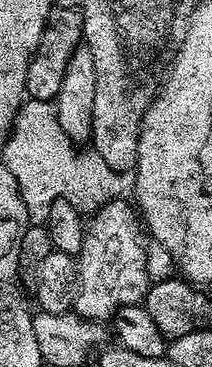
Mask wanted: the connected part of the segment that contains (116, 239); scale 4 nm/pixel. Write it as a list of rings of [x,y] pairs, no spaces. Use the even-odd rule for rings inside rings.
[[[126,198],[104,202],[104,207],[86,224],[85,241],[77,256],[79,292],[75,294],[73,308],[74,314],[82,319],[107,321],[123,307],[146,300],[149,243],[138,210],[127,202]]]

